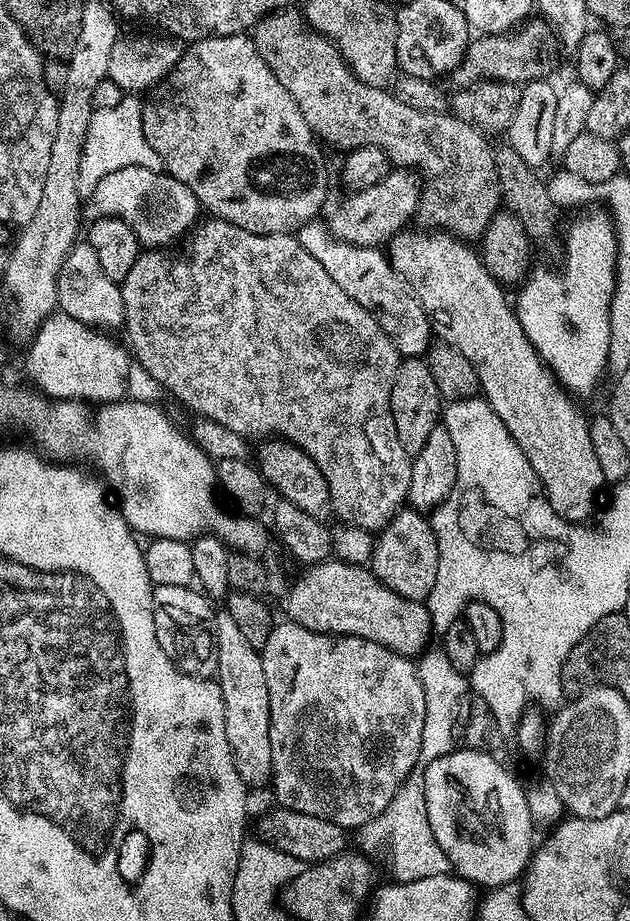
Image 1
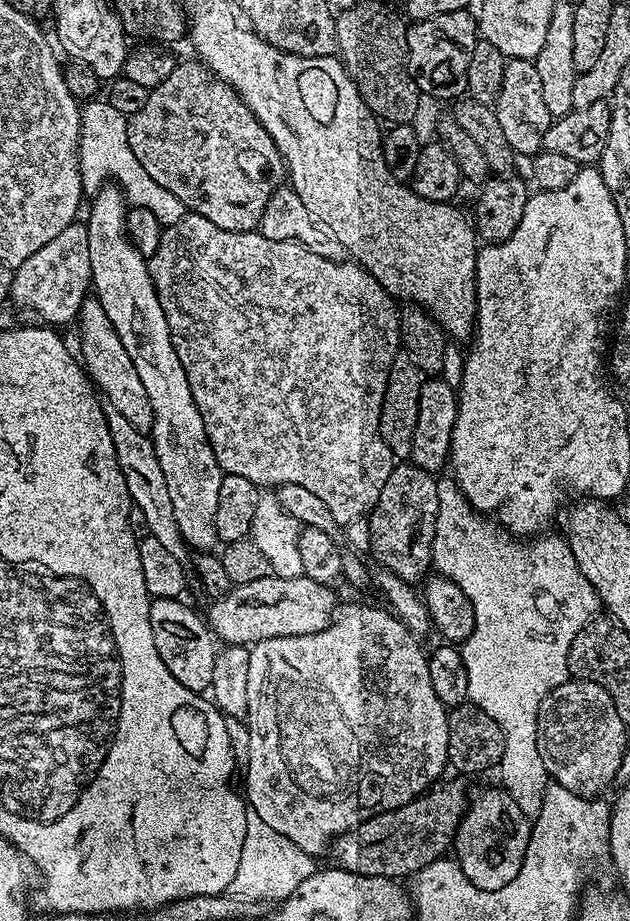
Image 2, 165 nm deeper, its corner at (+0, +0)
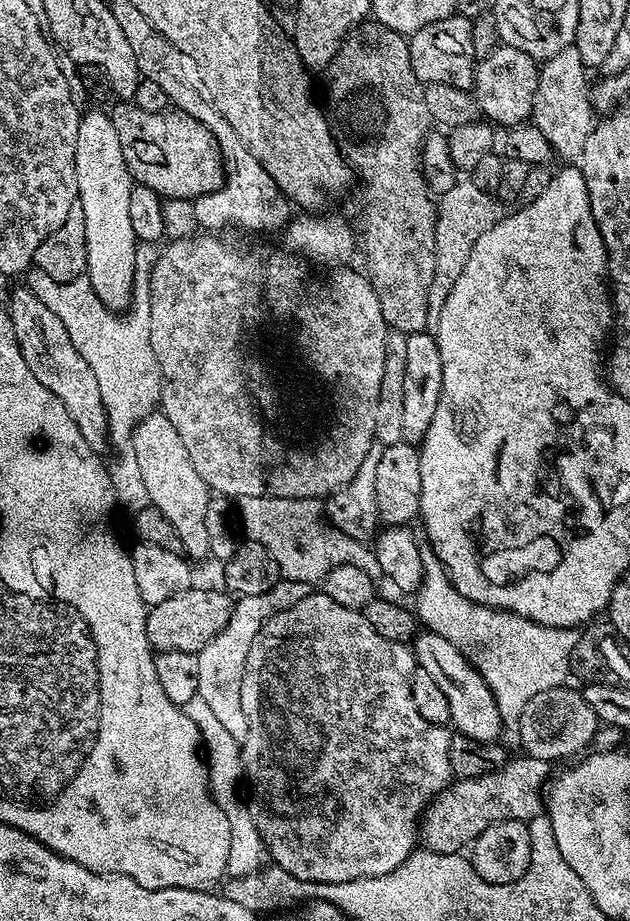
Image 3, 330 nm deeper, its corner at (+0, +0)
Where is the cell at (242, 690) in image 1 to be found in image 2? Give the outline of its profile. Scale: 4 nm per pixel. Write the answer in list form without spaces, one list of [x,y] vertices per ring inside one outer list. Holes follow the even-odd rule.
[[[107,407],[105,416],[111,442],[114,443],[115,457],[118,458],[119,468],[126,480],[127,492],[131,496],[133,507],[142,511],[145,516],[146,523],[150,526],[150,536],[158,538],[158,542],[162,542],[162,547],[172,557],[178,558],[178,562],[182,562],[186,566],[191,565],[193,553],[185,544],[182,534],[178,530],[178,522],[174,522],[173,502],[170,499],[165,474],[162,473],[162,466],[159,465],[151,437],[147,433],[135,429],[118,410]]]

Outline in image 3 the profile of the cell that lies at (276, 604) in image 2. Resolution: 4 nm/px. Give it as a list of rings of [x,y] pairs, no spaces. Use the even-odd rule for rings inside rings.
[[[187,588],[182,594],[174,594],[174,598],[166,598],[166,602],[158,602],[148,608],[146,618],[146,634],[157,653],[164,651],[184,651],[198,653],[202,646],[220,633],[232,617],[234,600],[227,591],[215,592],[212,588]]]

